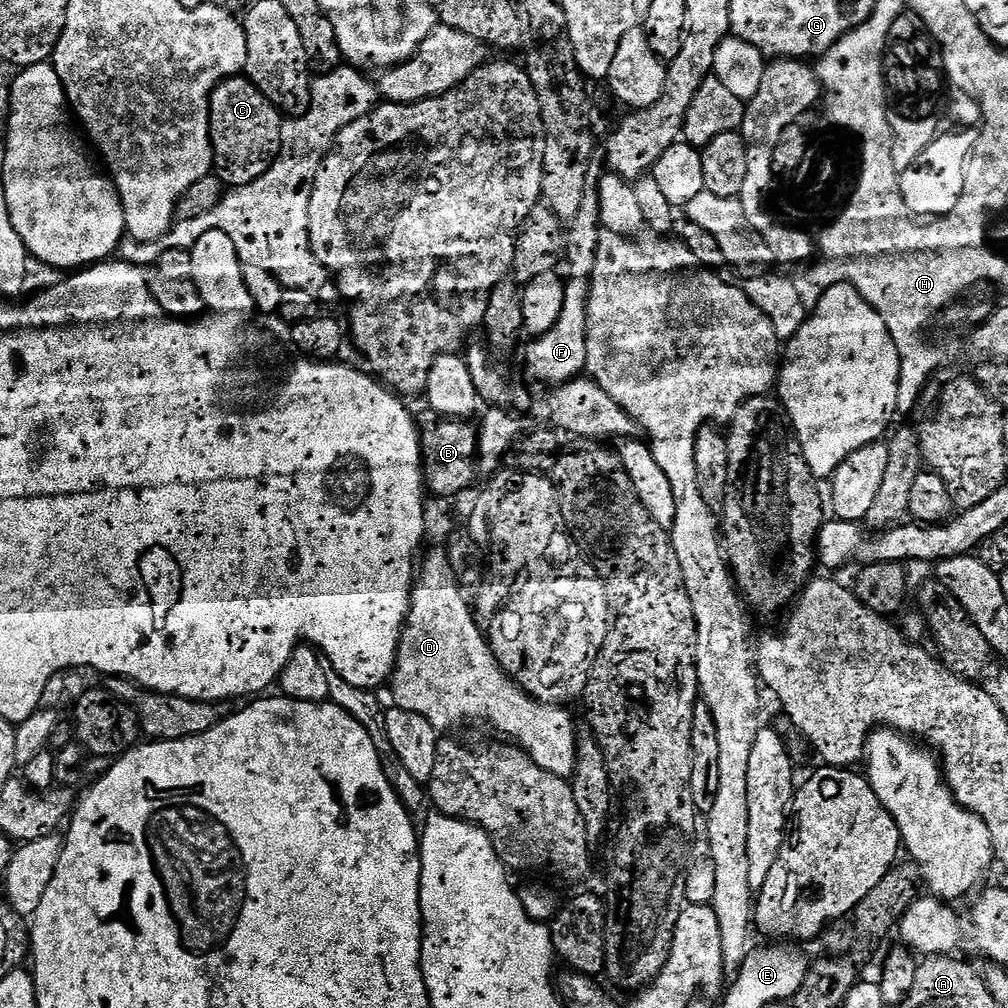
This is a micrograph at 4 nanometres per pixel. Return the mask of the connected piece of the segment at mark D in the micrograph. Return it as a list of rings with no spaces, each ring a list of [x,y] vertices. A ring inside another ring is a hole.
[[[447,551],[432,552],[424,560],[424,565],[419,565],[418,575],[414,580],[412,589],[412,603],[408,605],[408,617],[404,623],[404,629],[400,631],[400,645],[396,651],[396,668],[392,671],[390,681],[390,689],[392,688],[391,703],[402,710],[410,710],[410,714],[422,714],[422,718],[426,718],[426,722],[430,722],[430,726],[436,728],[437,733],[452,732],[455,728],[460,728],[463,724],[485,724],[488,728],[493,728],[497,732],[497,737],[503,738],[505,741],[511,742],[515,747],[521,748],[535,764],[542,766],[542,770],[546,770],[555,776],[571,777],[573,770],[576,768],[576,745],[578,743],[578,731],[576,732],[576,724],[572,721],[572,716],[568,713],[567,707],[559,704],[543,704],[540,700],[533,699],[529,696],[507,672],[501,668],[500,663],[496,660],[496,655],[492,653],[492,647],[488,645],[488,637],[482,631],[481,625],[478,623],[477,617],[474,615],[473,609],[470,607],[470,600],[464,597],[464,592],[460,589],[458,581],[458,573],[451,568],[450,558]]]

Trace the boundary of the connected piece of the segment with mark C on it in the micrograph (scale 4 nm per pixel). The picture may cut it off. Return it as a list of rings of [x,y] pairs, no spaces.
[[[243,75],[223,80],[210,98],[210,138],[215,175],[229,189],[241,188],[266,174],[280,154],[282,113]]]

